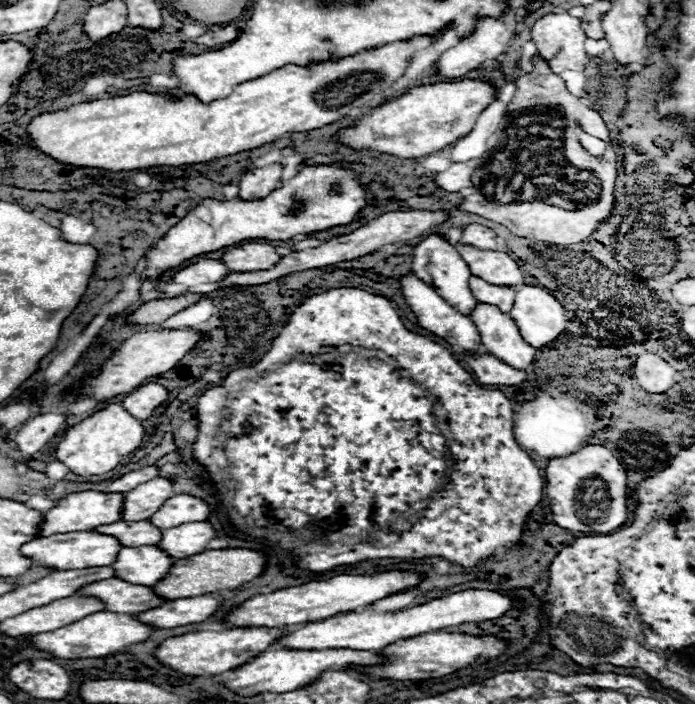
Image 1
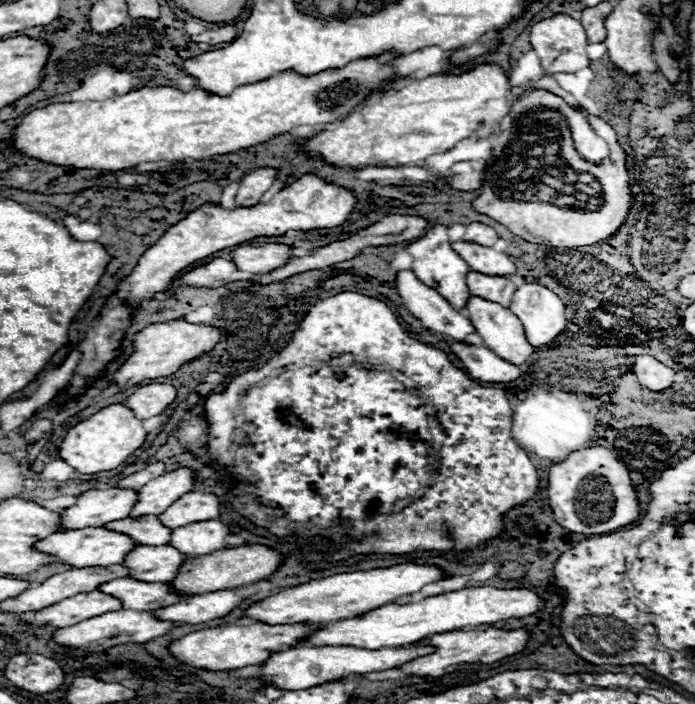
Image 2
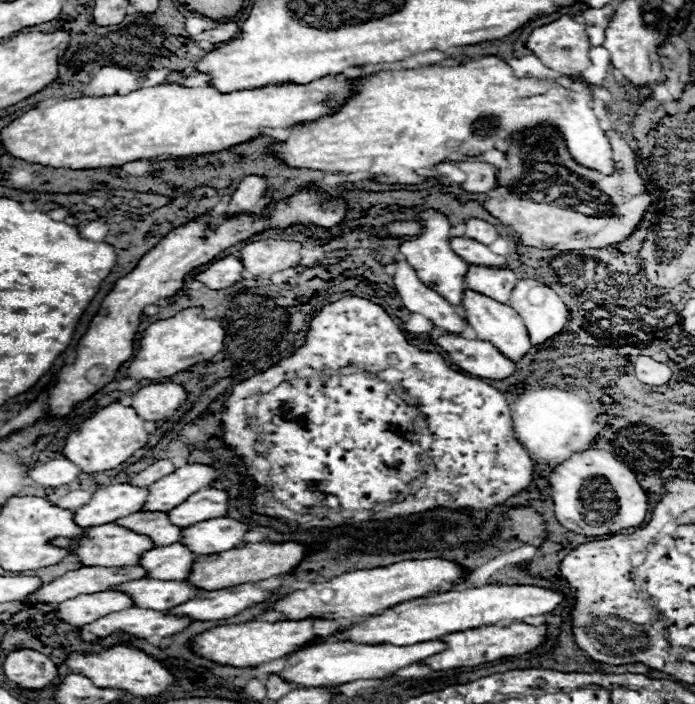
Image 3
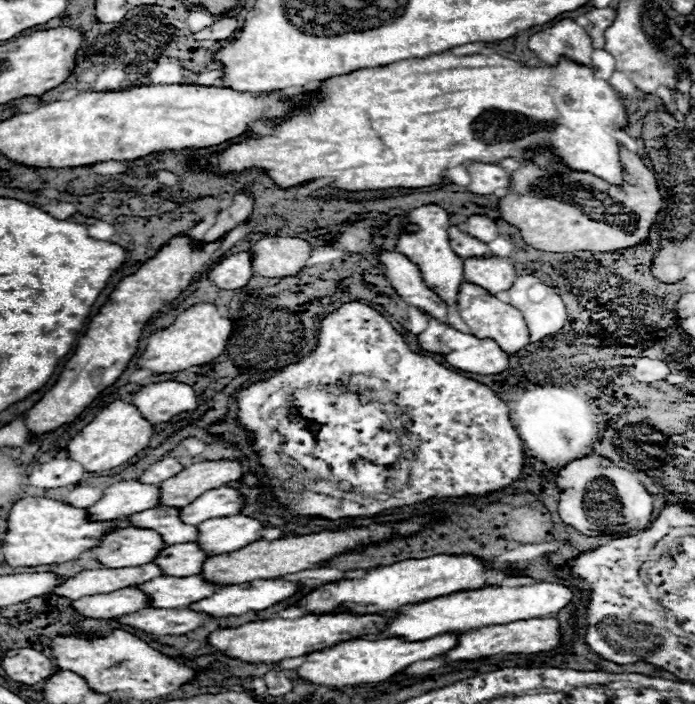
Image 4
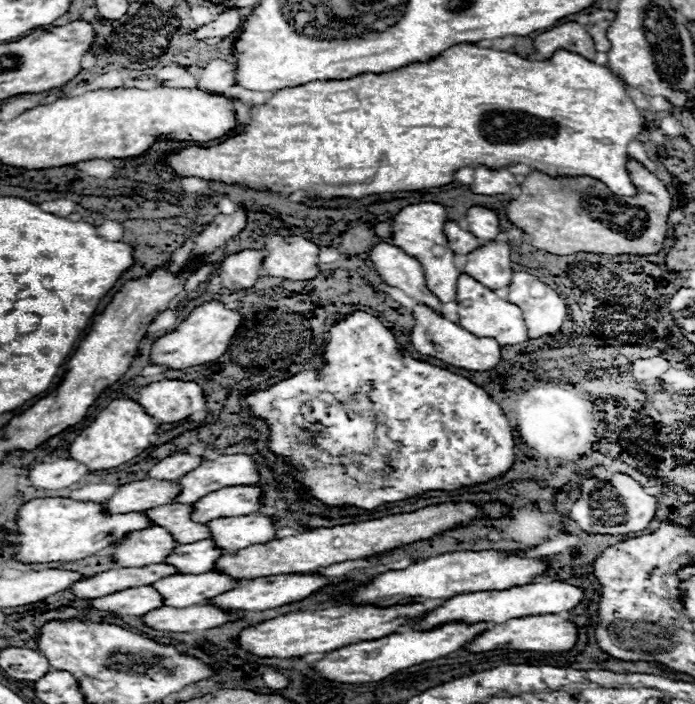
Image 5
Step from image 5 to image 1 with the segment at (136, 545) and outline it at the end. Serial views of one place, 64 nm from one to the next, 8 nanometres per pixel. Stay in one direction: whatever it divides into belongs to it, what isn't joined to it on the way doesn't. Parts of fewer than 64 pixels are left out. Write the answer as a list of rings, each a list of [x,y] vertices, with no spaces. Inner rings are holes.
[[[66,532],[66,534],[52,534],[46,538],[36,538],[22,546],[22,554],[34,558],[42,566],[52,566],[56,570],[80,570],[80,568],[96,568],[96,566],[110,566],[120,552],[120,542],[114,536],[98,534],[98,532]]]

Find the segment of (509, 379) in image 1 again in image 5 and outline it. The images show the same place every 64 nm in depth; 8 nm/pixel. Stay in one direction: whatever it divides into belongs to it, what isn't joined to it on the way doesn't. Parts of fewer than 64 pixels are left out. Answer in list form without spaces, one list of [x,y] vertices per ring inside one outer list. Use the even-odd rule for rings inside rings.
[[[416,304],[416,308],[412,308],[412,312],[416,318],[416,326],[412,328],[412,346],[420,354],[438,358],[438,360],[448,362],[458,368],[478,370],[478,372],[490,370],[500,362],[500,344],[494,338],[478,338],[478,336],[466,332],[462,326],[446,320],[442,314],[432,312],[432,308],[428,308],[424,304]]]

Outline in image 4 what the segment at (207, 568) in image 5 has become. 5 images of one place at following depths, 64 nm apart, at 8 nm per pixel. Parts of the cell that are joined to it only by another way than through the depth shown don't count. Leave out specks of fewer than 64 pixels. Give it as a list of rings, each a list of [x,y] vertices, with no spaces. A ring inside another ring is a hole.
[[[172,544],[164,548],[154,564],[164,570],[164,576],[194,576],[202,572],[206,558],[212,556],[200,548],[200,544]]]

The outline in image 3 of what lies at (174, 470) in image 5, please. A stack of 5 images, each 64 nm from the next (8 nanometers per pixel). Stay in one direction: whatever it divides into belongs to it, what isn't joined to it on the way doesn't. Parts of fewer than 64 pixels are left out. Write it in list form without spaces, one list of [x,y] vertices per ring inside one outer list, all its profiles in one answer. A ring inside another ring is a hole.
[[[156,460],[152,466],[148,466],[146,470],[142,470],[140,474],[136,474],[130,480],[130,484],[134,484],[134,486],[150,486],[156,480],[160,480],[162,476],[168,476],[174,470],[176,470],[176,466],[172,464],[172,460]]]

